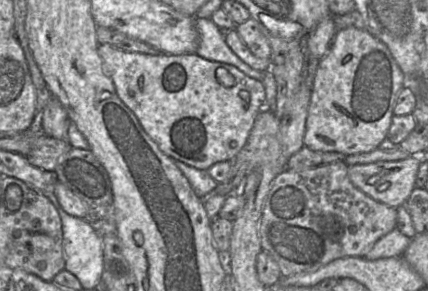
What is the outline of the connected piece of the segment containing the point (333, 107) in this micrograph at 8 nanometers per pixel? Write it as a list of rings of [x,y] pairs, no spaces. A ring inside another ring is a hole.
[[[350,26],[348,28],[339,30],[333,39],[331,46],[326,55],[320,60],[316,74],[314,76],[311,86],[311,99],[308,107],[308,114],[306,118],[306,127],[304,134],[304,146],[321,152],[337,152],[344,155],[353,155],[357,153],[370,152],[378,148],[381,142],[387,137],[388,130],[394,116],[393,109],[396,103],[398,93],[405,87],[405,77],[392,56],[389,48],[380,40],[375,38],[362,26]]]

